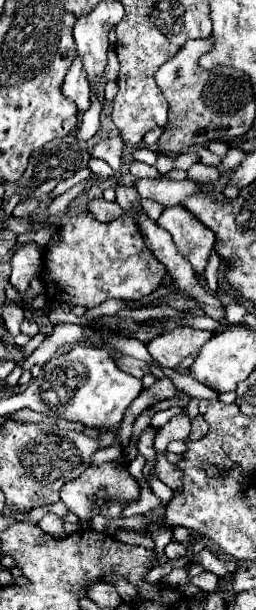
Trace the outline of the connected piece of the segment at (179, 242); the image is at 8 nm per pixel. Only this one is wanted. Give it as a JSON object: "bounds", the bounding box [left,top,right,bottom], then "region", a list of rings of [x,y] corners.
{"bounds":[156,206,216,274],"region":[[[184,206],[164,208],[156,224],[172,234],[178,252],[194,266],[196,274],[204,274],[210,252],[216,246],[212,230],[208,230],[198,218],[192,218]]]}

